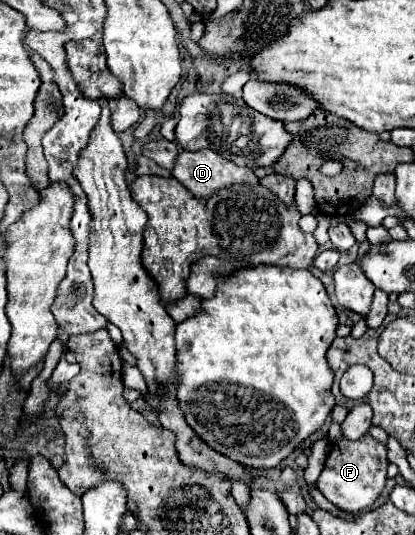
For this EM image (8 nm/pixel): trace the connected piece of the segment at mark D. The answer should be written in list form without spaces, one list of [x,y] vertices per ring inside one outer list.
[[[203,149],[203,151],[181,151],[179,159],[175,161],[175,169],[171,171],[171,175],[197,199],[207,199],[213,193],[217,193],[223,187],[229,187],[233,183],[245,183],[245,185],[257,185],[259,179],[253,175],[253,171],[249,167],[239,167],[227,159],[223,159],[219,153],[211,151],[211,149]]]

